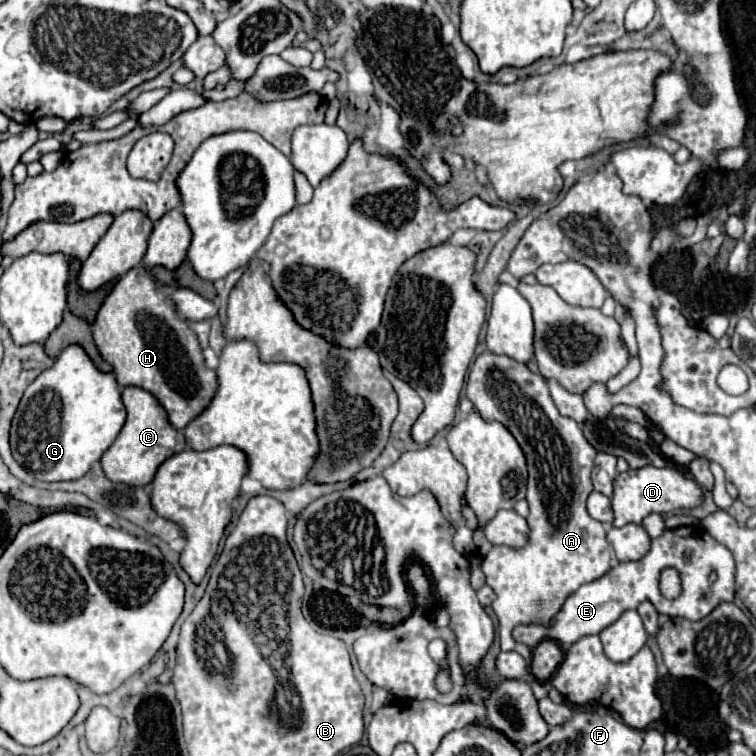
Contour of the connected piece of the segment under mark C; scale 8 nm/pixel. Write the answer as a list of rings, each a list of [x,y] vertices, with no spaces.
[[[125,387],[121,395],[127,409],[127,421],[113,445],[103,453],[101,465],[105,475],[115,483],[149,485],[155,479],[159,465],[187,447],[185,435],[169,423],[167,411],[163,411],[163,405],[149,391],[143,391],[141,387]]]

